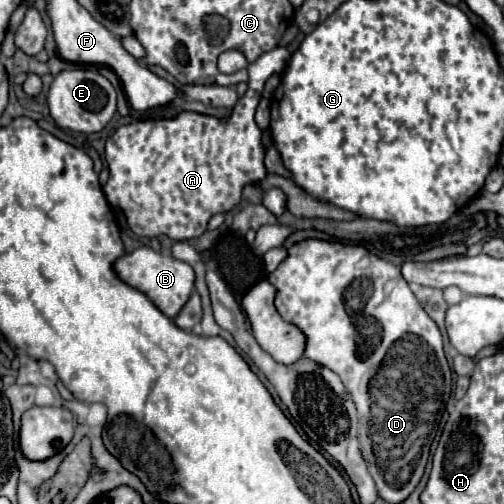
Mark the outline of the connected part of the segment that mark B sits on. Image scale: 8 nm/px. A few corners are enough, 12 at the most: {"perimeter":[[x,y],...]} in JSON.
{"perimeter":[[147,246],[121,256],[115,272],[175,318],[195,272]]}

